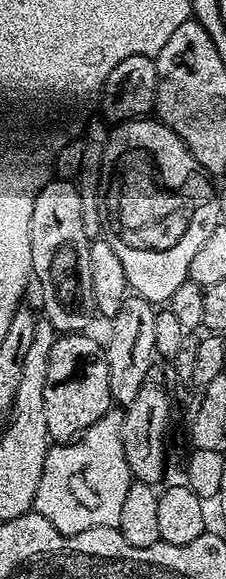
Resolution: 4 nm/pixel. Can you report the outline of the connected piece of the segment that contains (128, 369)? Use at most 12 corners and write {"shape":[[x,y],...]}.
{"shape":[[128,296],[110,319],[104,359],[127,408],[157,357],[157,307]]}

